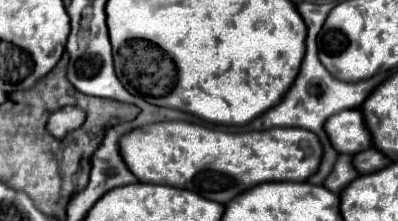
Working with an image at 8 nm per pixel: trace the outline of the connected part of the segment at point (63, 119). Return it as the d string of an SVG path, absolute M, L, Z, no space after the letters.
M65 106L65 108L61 108L49 116L47 130L51 136L61 140L69 132L73 132L73 128L79 128L83 122L85 122L85 112L81 112L81 108Z

